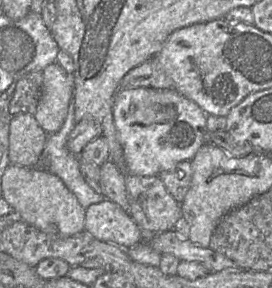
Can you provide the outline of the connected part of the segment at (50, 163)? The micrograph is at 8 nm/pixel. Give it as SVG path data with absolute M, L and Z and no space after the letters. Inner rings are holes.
M74 95L72 96L68 114L61 128L48 136L40 158L40 169L44 169L59 177L66 187L75 195L80 205L86 209L90 205L104 200L102 194L96 193L84 180L78 156L67 148L67 138L74 129Z

